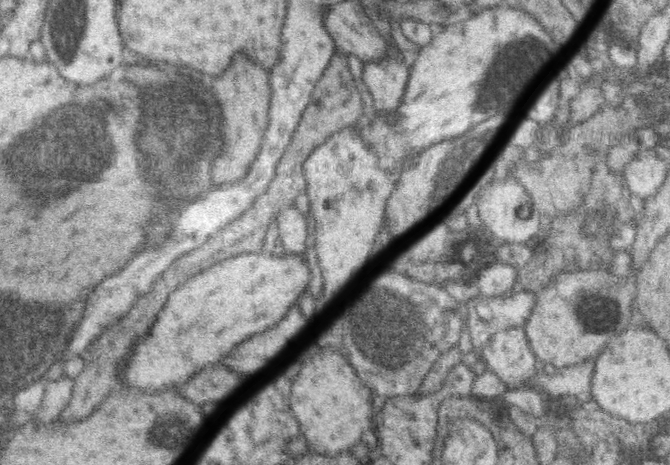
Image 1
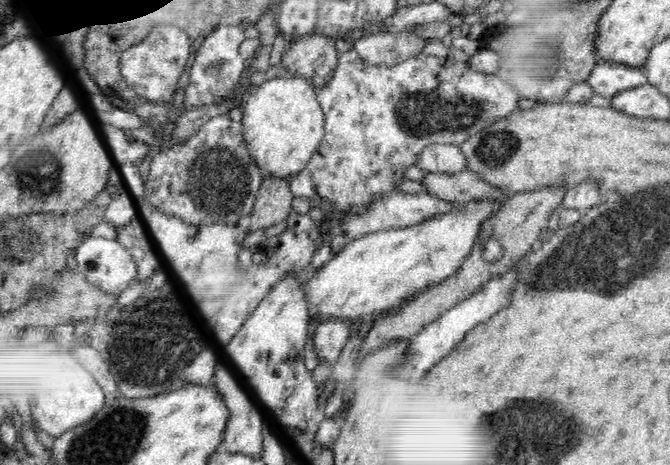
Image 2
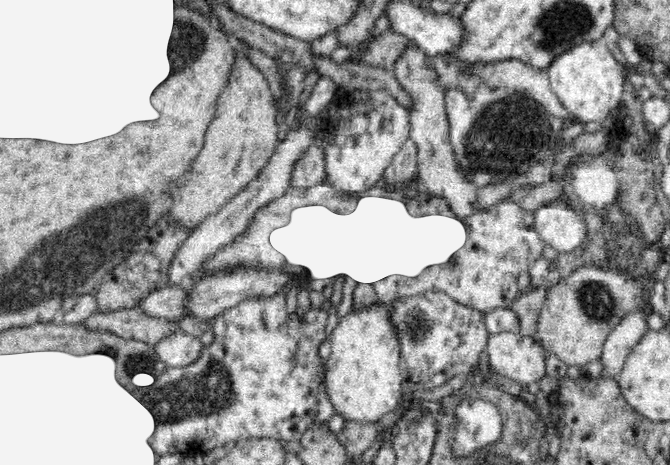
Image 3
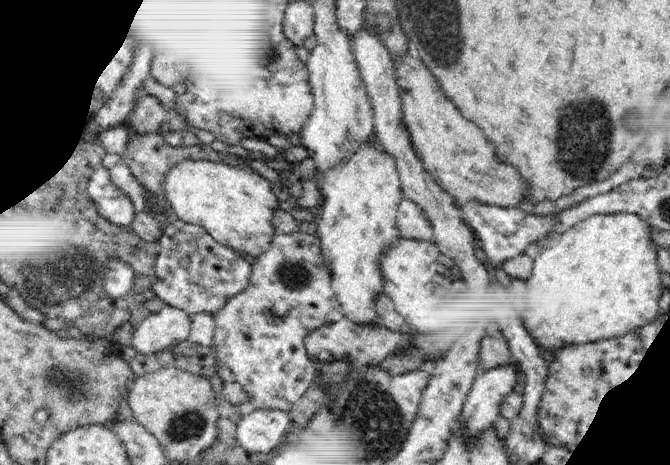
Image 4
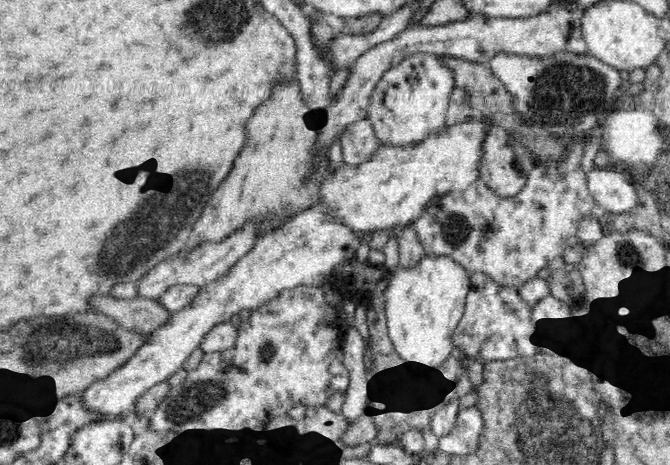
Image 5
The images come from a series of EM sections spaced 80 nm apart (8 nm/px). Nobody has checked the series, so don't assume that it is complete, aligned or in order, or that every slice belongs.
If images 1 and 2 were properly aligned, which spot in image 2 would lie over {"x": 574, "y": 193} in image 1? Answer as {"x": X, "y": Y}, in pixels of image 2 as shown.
{"x": 41, "y": 280}

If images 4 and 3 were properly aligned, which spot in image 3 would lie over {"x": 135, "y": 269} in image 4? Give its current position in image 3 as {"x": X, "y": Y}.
{"x": 465, "y": 406}

